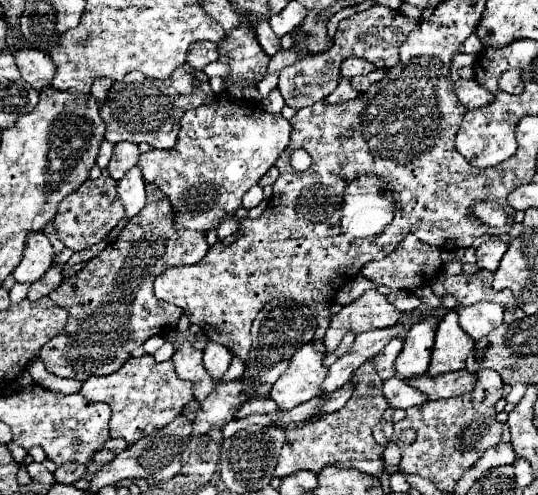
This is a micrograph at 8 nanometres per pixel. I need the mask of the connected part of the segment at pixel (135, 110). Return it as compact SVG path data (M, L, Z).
M140 71L128 73L122 81L116 81L106 97L100 117L106 123L104 137L112 143L130 141L130 143L148 143L154 149L174 149L178 143L180 117L188 109L196 109L202 103L214 99L210 85L200 85L194 89L188 85L188 75L170 75L170 79L158 81L144 77Z

